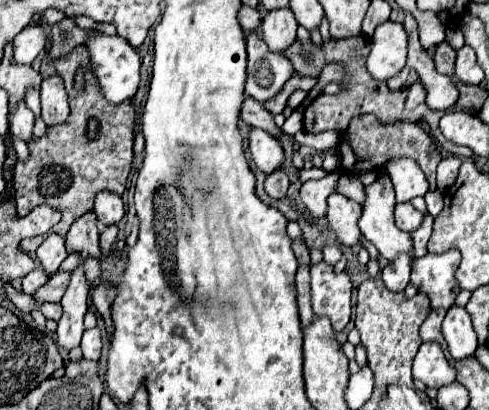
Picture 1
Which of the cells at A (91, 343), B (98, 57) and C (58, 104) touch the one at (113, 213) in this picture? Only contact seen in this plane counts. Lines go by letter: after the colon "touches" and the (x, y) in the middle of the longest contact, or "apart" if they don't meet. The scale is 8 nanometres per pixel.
A: apart
B: apart
C: apart

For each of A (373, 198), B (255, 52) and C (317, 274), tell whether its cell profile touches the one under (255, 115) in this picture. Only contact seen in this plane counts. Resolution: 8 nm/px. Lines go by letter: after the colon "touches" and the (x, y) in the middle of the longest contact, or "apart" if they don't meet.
A: apart
B: touches (255, 99)
C: apart

